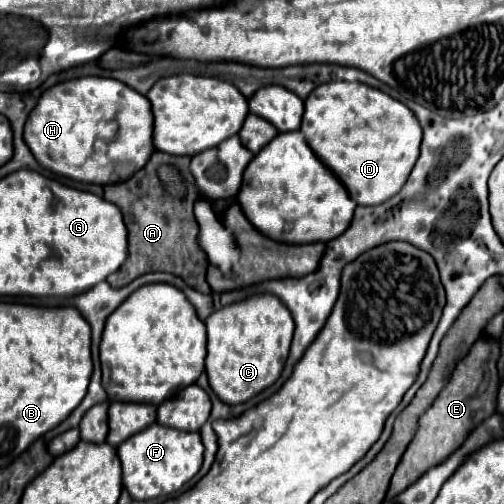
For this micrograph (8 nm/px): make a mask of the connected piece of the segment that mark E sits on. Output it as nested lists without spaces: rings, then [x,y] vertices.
[[[479,341],[471,347],[467,357],[463,357],[455,371],[451,373],[447,385],[437,395],[435,403],[421,415],[419,429],[409,443],[405,455],[401,457],[397,471],[391,479],[387,501],[391,501],[395,495],[405,491],[409,485],[413,485],[427,469],[443,463],[459,445],[463,445],[463,439],[469,437],[471,429],[475,429],[481,421],[491,417],[497,407],[497,359],[499,359],[499,343],[497,341]]]

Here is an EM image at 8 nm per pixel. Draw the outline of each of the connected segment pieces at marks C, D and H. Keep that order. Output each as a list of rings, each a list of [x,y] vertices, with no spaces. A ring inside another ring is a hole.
[[[271,293],[249,295],[243,301],[225,305],[223,309],[211,313],[205,321],[207,325],[207,359],[205,371],[209,383],[221,401],[229,405],[245,403],[247,399],[261,393],[265,387],[273,385],[285,359],[289,355],[294,333],[294,321],[283,301]]]
[[[331,81],[315,87],[305,99],[305,113],[299,131],[303,133],[311,151],[345,185],[349,197],[357,205],[379,205],[399,193],[419,157],[423,137],[417,117],[403,103],[379,89],[349,81]]]
[[[79,77],[45,89],[31,109],[25,141],[41,167],[85,183],[119,183],[139,171],[155,151],[147,97],[117,79]]]

